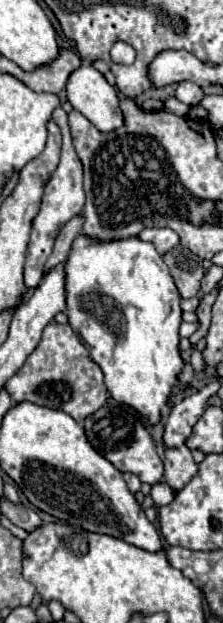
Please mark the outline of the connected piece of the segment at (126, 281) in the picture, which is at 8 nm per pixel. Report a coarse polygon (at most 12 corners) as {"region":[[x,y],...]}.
{"region":[[80,234],[72,330],[158,424],[184,370],[180,294],[140,238]]}

